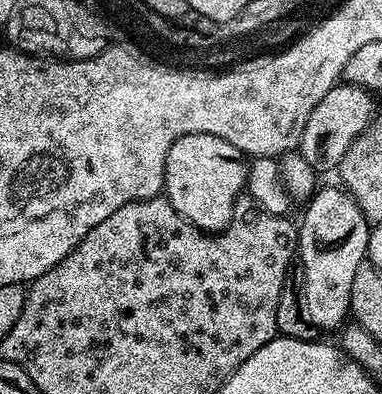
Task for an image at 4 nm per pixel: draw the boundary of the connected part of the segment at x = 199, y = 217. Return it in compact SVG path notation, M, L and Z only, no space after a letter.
M180 136L166 153L164 197L198 230L224 230L234 217L234 205L247 189L247 169L248 162L242 151L228 144L228 140L220 140L220 136Z

